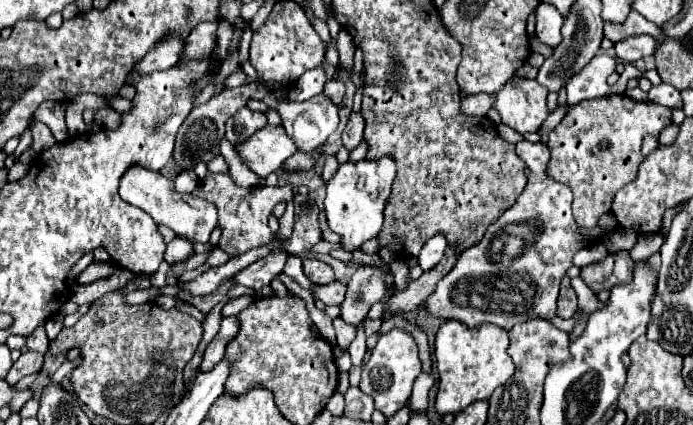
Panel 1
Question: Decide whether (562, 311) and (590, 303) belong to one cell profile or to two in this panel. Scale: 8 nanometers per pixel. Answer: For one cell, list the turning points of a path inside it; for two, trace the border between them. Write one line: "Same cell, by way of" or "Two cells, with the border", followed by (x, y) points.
Two cells, with the border (577, 294), (579, 310)

